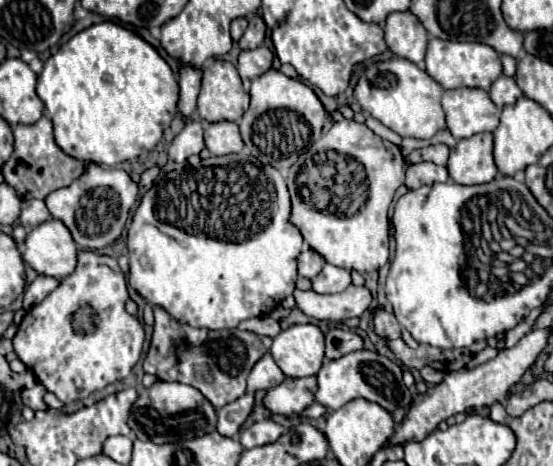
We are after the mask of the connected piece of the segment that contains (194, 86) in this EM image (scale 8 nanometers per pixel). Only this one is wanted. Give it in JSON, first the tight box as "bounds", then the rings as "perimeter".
{"bounds":[178,65,202,121],"perimeter":[[[190,65],[180,67],[178,109],[180,109],[182,117],[186,117],[188,121],[192,119],[192,113],[196,109],[196,97],[198,97],[198,91],[200,91],[200,81],[202,81],[202,69],[196,69],[196,67],[190,67]]]}

